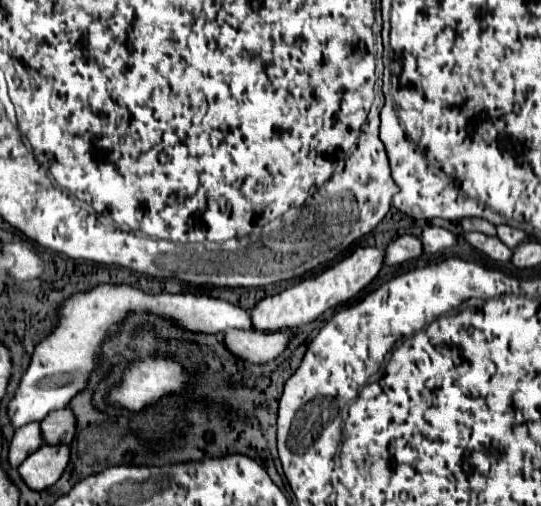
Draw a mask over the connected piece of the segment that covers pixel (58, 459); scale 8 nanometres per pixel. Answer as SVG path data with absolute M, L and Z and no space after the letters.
M62 444L62 448L40 446L32 456L28 456L20 466L20 474L24 482L34 490L44 490L62 476L70 462L70 446Z

